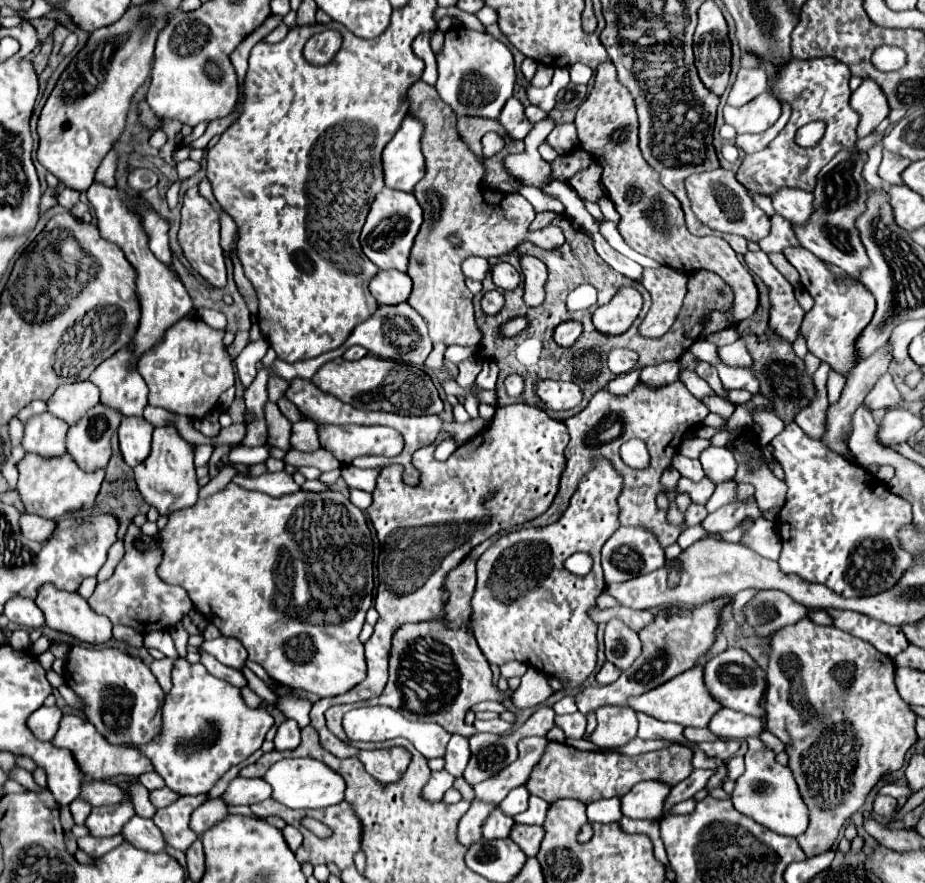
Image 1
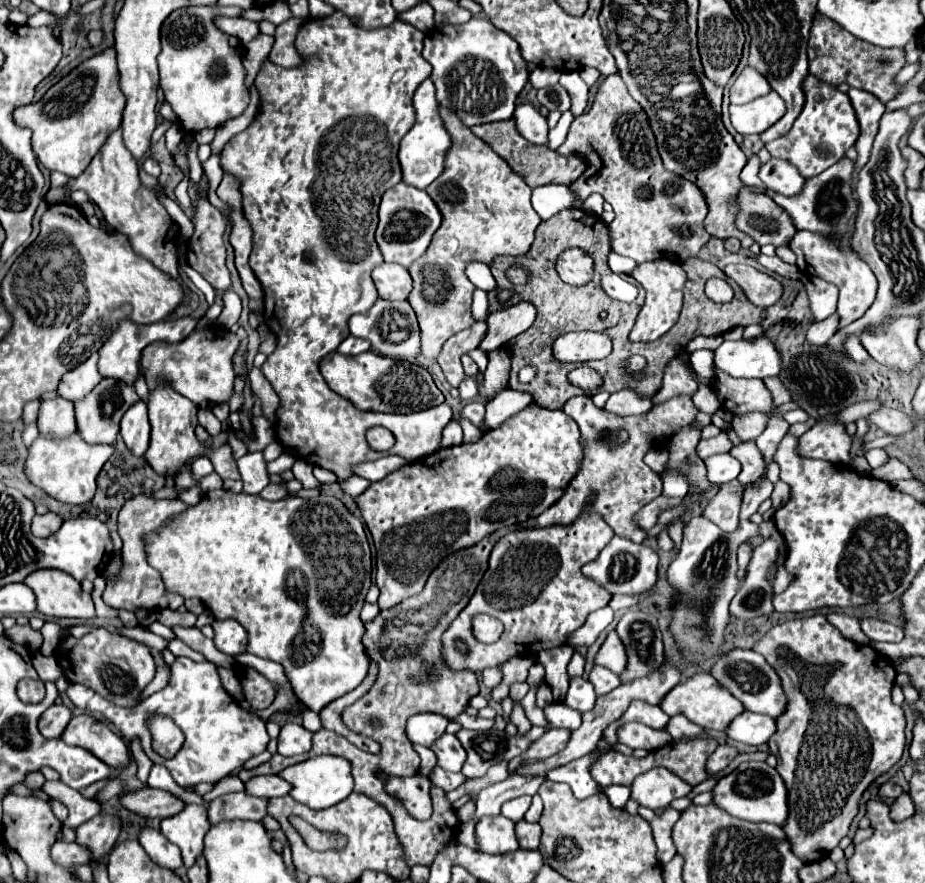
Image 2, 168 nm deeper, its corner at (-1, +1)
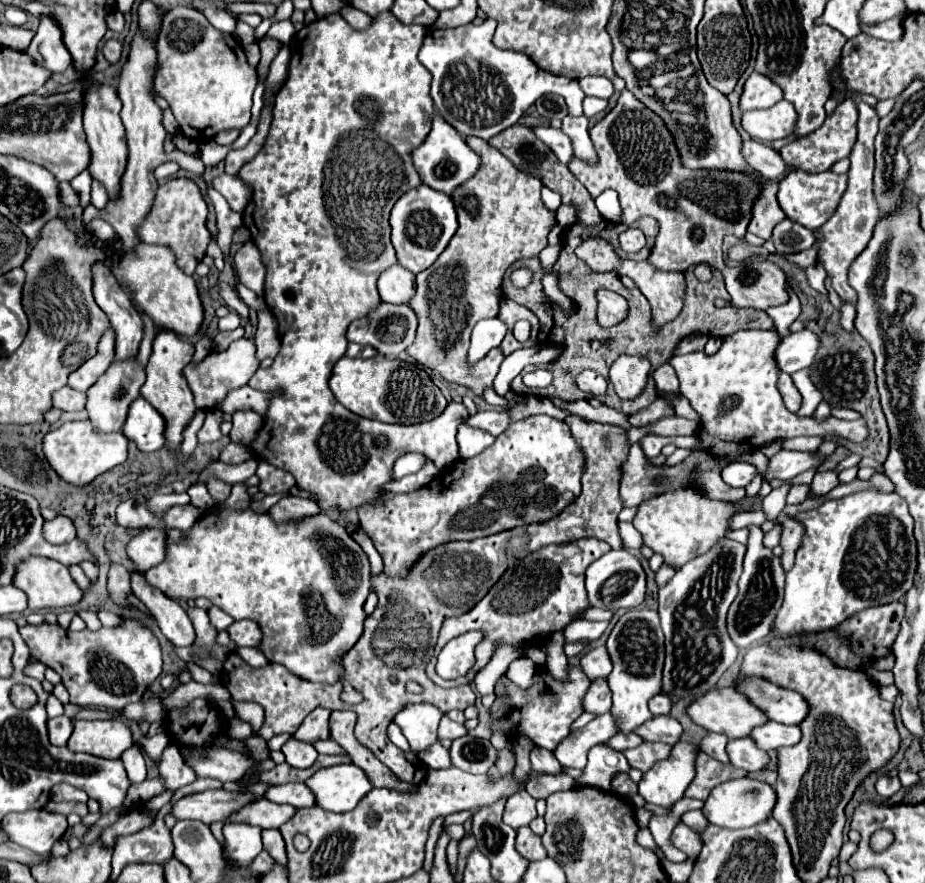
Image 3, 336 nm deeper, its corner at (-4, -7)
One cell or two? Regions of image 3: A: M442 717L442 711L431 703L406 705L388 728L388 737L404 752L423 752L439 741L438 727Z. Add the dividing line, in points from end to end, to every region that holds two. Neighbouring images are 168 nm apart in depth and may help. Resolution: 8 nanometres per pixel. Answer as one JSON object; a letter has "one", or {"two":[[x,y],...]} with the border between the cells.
{"A":{"two":[[393,723],[401,729],[401,733],[413,751]]}}

